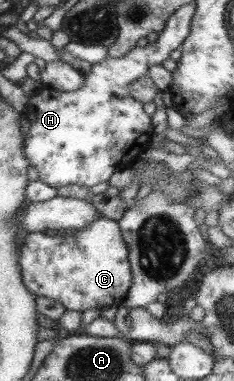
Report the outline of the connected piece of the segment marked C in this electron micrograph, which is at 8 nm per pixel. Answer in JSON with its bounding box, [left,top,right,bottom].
[18,216,130,312]

